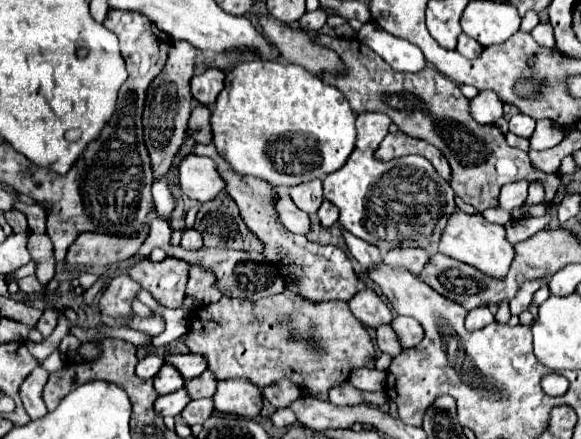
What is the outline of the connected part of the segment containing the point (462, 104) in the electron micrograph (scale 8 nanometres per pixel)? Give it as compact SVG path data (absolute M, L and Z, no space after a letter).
M317 33L315 41L321 45L331 45L335 53L339 53L343 65L347 65L347 73L339 73L339 77L321 77L325 83L335 85L351 103L351 109L355 115L365 111L379 111L387 113L391 121L405 131L411 137L419 137L435 145L443 151L443 155L449 159L449 165L453 169L451 187L453 191L469 205L473 205L479 213L483 213L489 207L497 207L499 203L499 189L505 183L527 179L527 181L541 181L545 185L547 197L543 205L527 207L527 209L515 209L511 213L513 219L521 219L525 215L529 217L541 217L547 209L547 201L551 201L561 187L559 175L547 175L541 171L535 171L531 167L531 161L525 151L513 149L507 145L505 135L499 131L497 125L481 125L473 119L469 109L469 99L459 93L457 83L435 71L433 67L425 67L421 73L397 73L393 71L383 59L379 59L379 65L369 65L369 59L361 59L361 43L357 39L343 39L343 37L331 37L325 33Z

